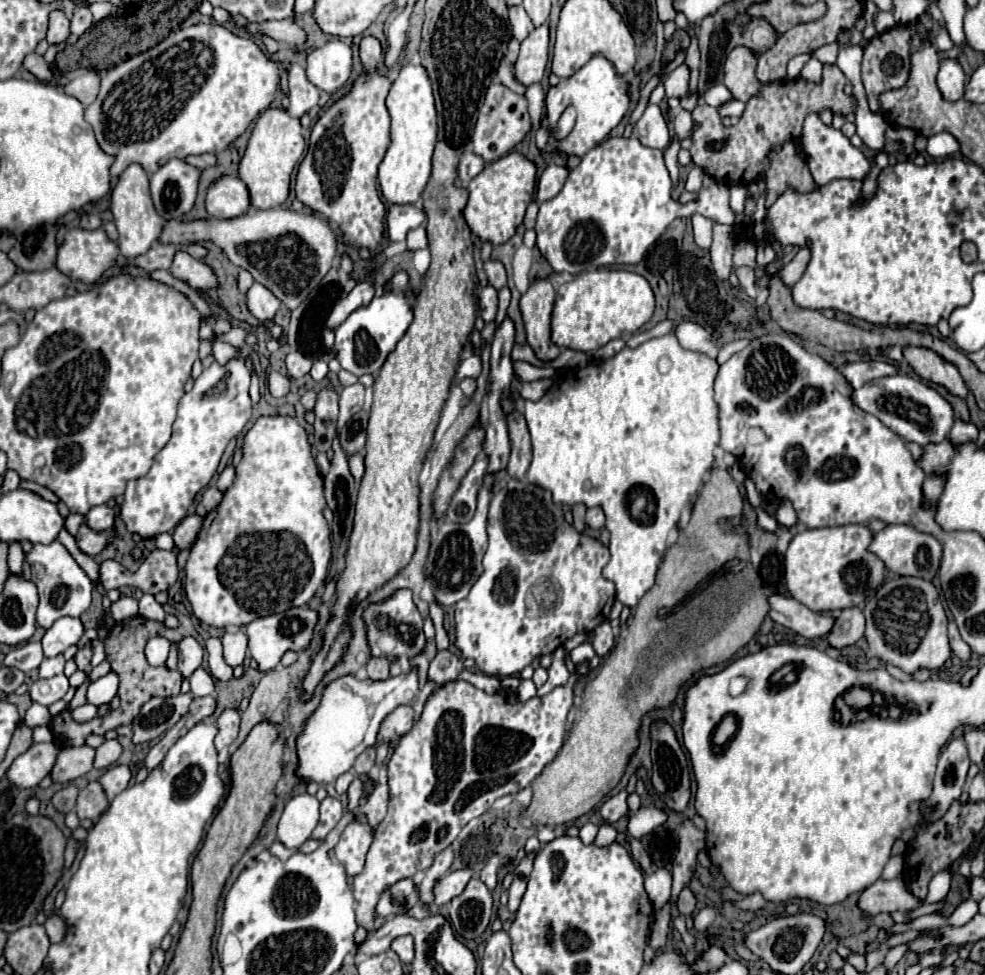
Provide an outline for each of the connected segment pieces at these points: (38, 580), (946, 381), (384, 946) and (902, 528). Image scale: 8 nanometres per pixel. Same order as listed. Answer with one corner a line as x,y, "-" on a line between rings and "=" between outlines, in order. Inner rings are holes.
59,541
51,545
33,545
33,549
25,553
25,561
31,563
31,579
39,589
39,609
37,609
39,627
49,629
59,617
65,615
79,617
91,605
93,583
-
39,567
43,569
41,575
39,575
=
905,347
903,349
905,359
909,361
909,365
913,367
913,371
921,377
927,379
935,385
945,387
951,395
957,395
961,399
967,397
969,389
963,381
963,377
959,375
957,367
947,363
943,357
935,355
931,349
923,349
923,347
=
387,937
381,941
373,941
368,939
360,945
357,945
357,957
365,957
365,955
374,955
390,948
390,943
396,937
=
887,525
885,529
873,533
873,541
869,545
869,551
875,553
889,571
899,573
899,575
919,575
923,579
931,579
937,575
939,569
939,561
941,561
941,543
937,541
937,537
917,531
911,525

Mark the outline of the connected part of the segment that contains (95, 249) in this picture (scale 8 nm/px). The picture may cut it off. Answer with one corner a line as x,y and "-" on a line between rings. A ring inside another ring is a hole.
77,227
65,233
65,239
57,251
55,267
63,275
93,283
113,265
117,255
117,245
107,239
103,229
85,231

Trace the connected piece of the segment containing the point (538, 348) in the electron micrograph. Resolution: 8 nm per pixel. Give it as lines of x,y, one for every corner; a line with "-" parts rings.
537,279
529,291
521,297
521,313
527,331
527,343
535,351
539,361
553,361
561,351
551,341
549,325
555,301
555,289
551,281

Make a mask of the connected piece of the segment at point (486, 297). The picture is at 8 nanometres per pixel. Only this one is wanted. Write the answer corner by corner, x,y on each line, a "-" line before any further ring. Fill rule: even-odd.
487,285
479,291
479,311
481,311
481,317
483,321
493,321
495,319
495,313
497,313
497,291

